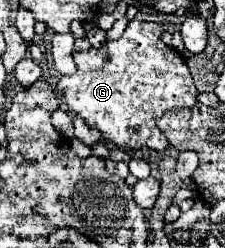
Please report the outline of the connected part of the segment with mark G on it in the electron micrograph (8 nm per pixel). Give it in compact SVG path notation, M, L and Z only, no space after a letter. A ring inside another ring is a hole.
M132 20L118 40L108 40L100 50L76 52L76 74L62 76L56 96L74 114L82 116L90 128L96 128L106 142L132 150L166 150L168 140L156 126L158 118L170 108L198 106L198 90L192 82L186 60L160 40L162 24Z

